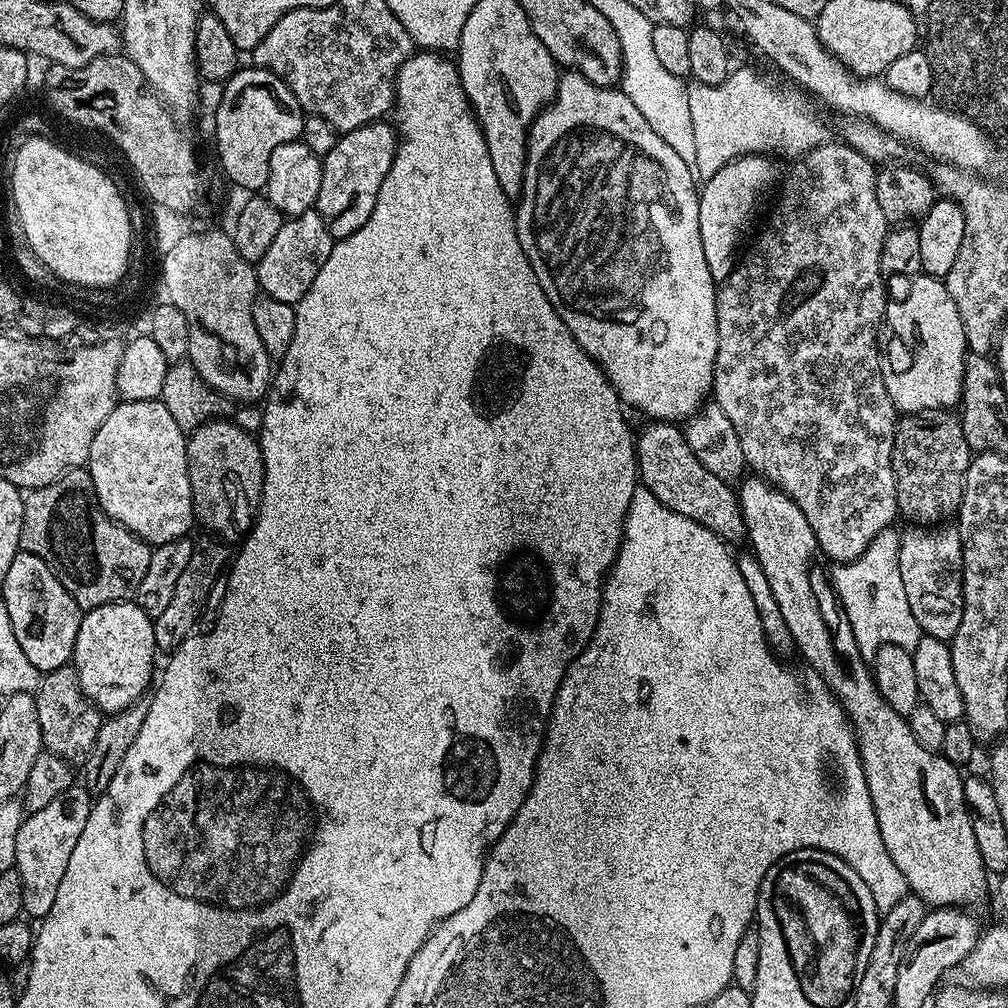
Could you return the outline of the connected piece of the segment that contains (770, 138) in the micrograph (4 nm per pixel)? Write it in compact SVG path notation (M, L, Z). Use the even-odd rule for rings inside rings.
M752 68L729 71L727 78L720 84L689 83L688 93L690 119L694 125L694 154L698 161L694 172L701 181L714 178L722 166L743 156L762 156L777 152L780 156L799 158L829 139L827 126L802 101L791 100L782 89L775 88L770 81L764 80L762 73L755 72Z

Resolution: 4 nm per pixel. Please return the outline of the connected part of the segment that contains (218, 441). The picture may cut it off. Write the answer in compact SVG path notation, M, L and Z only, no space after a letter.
M228 418L211 420L188 436L188 473L192 487L192 514L201 529L223 538L239 541L248 535L260 509L260 495L264 481L264 463L260 453L260 441L253 433L242 430Z

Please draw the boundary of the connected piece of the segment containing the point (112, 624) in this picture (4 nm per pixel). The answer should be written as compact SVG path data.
M131 599L90 608L81 615L74 667L80 689L101 713L126 710L149 691L154 680L152 663L158 657L152 621Z

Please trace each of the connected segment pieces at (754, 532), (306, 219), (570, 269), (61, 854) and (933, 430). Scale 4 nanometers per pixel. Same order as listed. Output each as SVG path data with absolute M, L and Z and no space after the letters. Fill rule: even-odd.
M756 474L749 475L739 485L738 495L740 509L744 511L747 543L752 543L751 551L770 582L770 590L778 601L778 610L782 610L782 618L786 626L790 626L795 651L800 651L812 663L815 675L840 701L844 713L856 729L856 745L860 748L866 786L874 802L878 830L882 830L882 842L886 842L886 850L890 850L890 858L894 858L894 866L898 866L901 880L908 883L911 895L932 908L967 909L972 906L968 904L982 903L984 895L990 892L990 873L982 862L982 853L978 851L978 842L974 839L974 826L970 822L968 803L964 797L965 777L960 776L961 769L939 751L932 752L922 746L914 736L909 721L880 696L873 669L856 644L829 573L824 573L820 565L820 547L814 538L814 530L810 530L810 522L806 522L806 514L798 510L796 503L781 488L775 488Z
M314 210L287 217L270 250L266 250L266 254L262 254L260 261L254 265L259 291L270 298L278 298L278 302L295 306L306 290L310 290L310 282L318 278L318 270L322 270L326 258L330 258L333 243L330 230L326 230L326 222L322 222Z
M565 71L556 85L556 97L537 114L528 132L528 157L524 171L524 185L515 205L516 233L518 242L554 310L566 322L570 334L595 358L600 369L629 409L645 412L653 421L684 422L703 408L709 399L714 378L714 366L718 354L718 318L716 294L718 282L706 266L706 254L702 254L702 234L698 234L698 202L700 193L693 169L678 158L671 146L666 146L658 134L646 122L642 110L619 87L603 88L587 80L580 72Z
M73 786L62 790L58 798L50 798L46 806L37 812L28 812L22 826L18 830L18 850L16 851L16 873L22 878L22 906L24 916L42 918L50 914L50 906L54 906L54 897L58 894L58 885L62 882L62 874L66 874L66 865L70 862L70 854L74 854L74 846L86 827L86 818L90 818L94 800L87 788Z
M939 408L925 412L904 414L896 421L896 437L894 438L894 454L892 465L896 475L896 506L901 517L904 516L916 526L936 526L957 515L960 511L966 470L970 466L974 453L966 442L966 434L962 434L959 415L955 411Z

